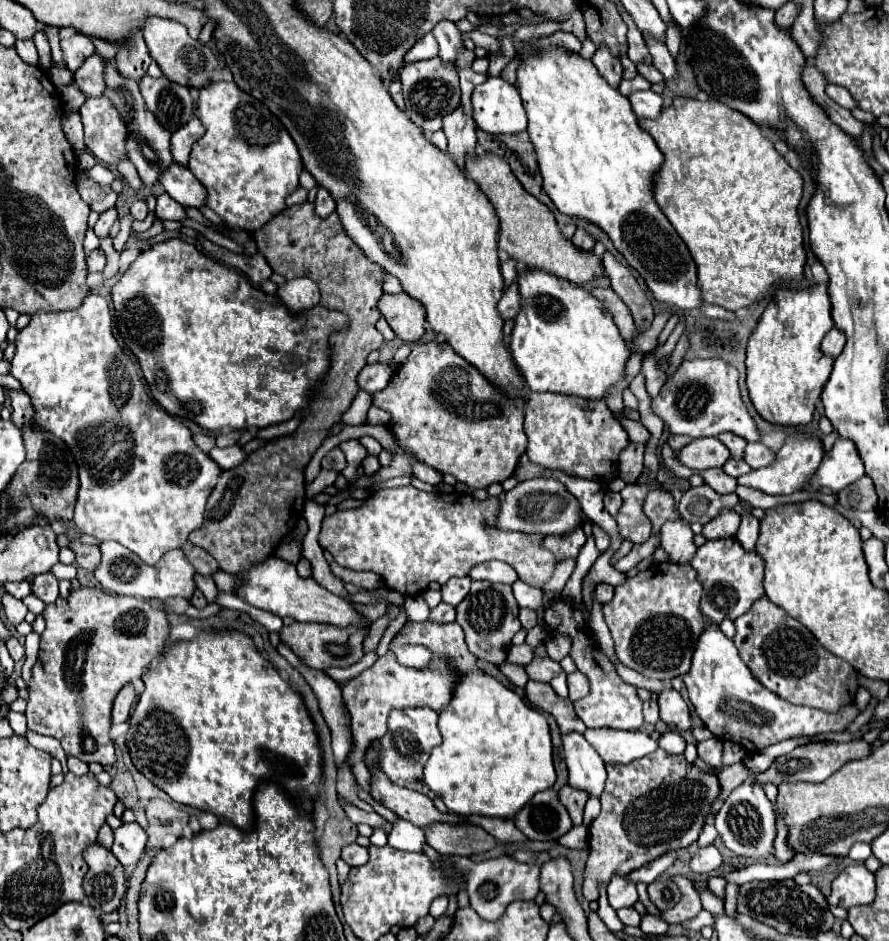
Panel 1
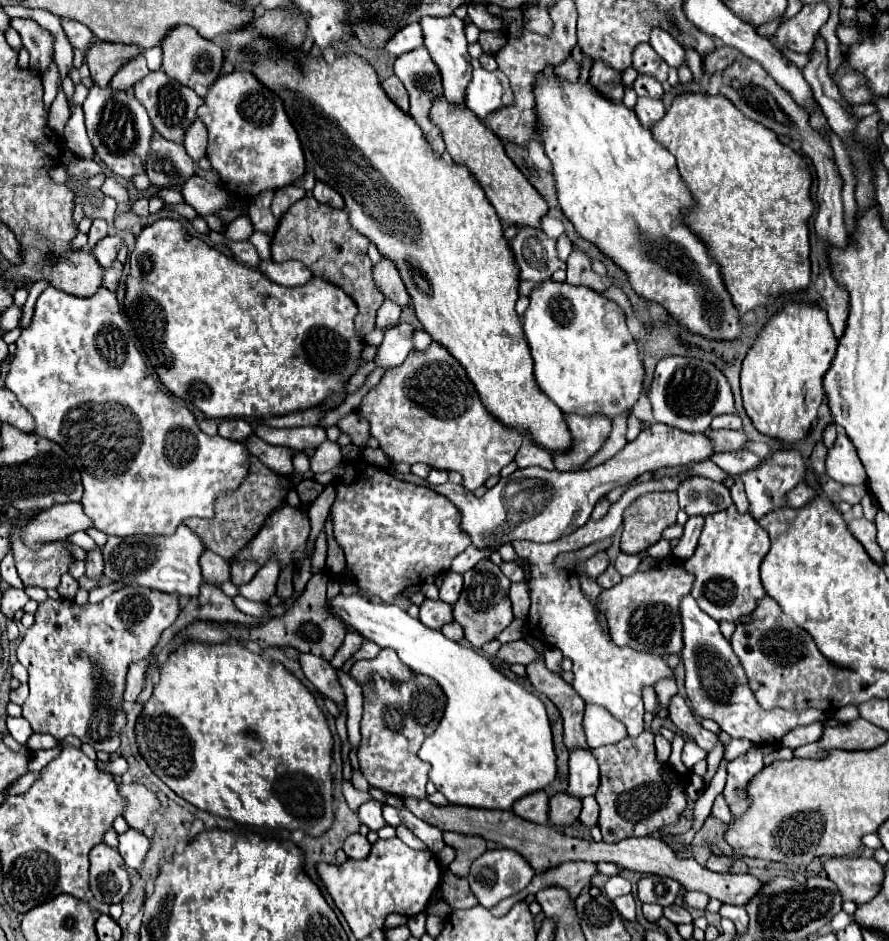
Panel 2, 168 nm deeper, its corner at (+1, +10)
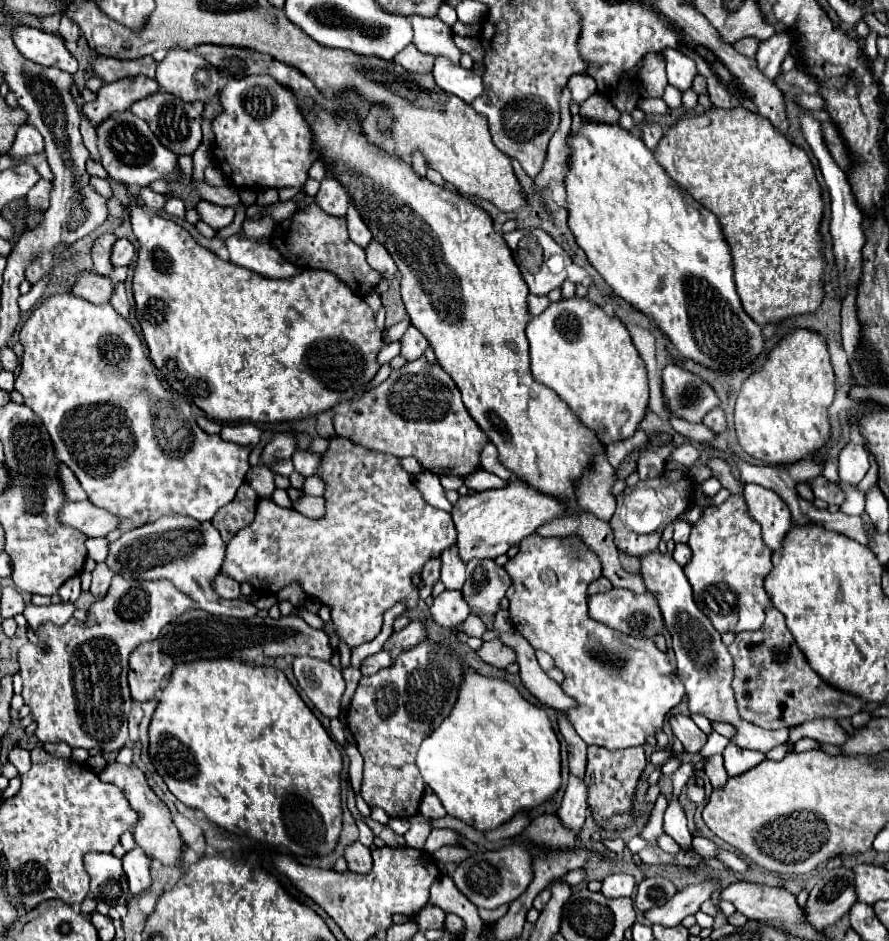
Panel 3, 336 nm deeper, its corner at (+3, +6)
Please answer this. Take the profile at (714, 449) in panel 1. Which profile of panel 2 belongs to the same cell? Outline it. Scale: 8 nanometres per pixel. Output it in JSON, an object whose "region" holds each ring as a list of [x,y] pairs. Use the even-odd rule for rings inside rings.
{"region":[[[651,424],[633,442],[627,442],[621,452],[611,460],[579,472],[557,472],[543,468],[523,468],[515,470],[511,476],[501,478],[493,488],[489,488],[481,498],[465,492],[463,486],[443,484],[435,490],[447,496],[461,512],[461,530],[471,536],[475,548],[497,550],[501,544],[513,540],[531,542],[551,542],[565,534],[571,534],[583,526],[599,498],[609,494],[617,486],[633,482],[637,476],[649,470],[659,470],[665,466],[685,466],[689,462],[701,462],[711,458],[713,446],[705,434],[689,434],[677,428],[667,428],[665,424]]]}

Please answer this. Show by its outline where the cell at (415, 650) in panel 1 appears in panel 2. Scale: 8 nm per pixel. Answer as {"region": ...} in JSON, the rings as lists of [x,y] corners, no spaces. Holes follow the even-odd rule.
{"region":[[[337,596],[329,602],[329,606],[339,614],[339,618],[359,630],[367,640],[373,640],[381,648],[393,648],[403,664],[411,670],[431,676],[447,694],[445,716],[439,722],[437,730],[425,738],[419,748],[419,758],[431,764],[429,780],[435,788],[449,800],[449,804],[471,806],[471,808],[487,808],[487,810],[511,810],[511,806],[531,794],[547,788],[555,776],[555,750],[549,718],[545,712],[545,704],[527,692],[517,682],[511,682],[501,672],[497,672],[487,658],[477,654],[475,650],[461,646],[445,638],[439,630],[431,630],[423,626],[419,620],[411,618],[405,610],[395,604],[385,602],[367,602],[363,596]]]}

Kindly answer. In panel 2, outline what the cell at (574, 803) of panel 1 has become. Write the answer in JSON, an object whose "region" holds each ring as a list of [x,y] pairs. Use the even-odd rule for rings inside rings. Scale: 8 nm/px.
{"region":[[[565,792],[555,794],[549,800],[549,822],[553,826],[571,826],[581,812],[581,800]]]}

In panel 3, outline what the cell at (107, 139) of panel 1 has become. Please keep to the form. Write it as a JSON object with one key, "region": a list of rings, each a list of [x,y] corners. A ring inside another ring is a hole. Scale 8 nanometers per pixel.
{"region":[[[131,110],[113,112],[107,120],[97,124],[95,130],[97,130],[97,148],[99,148],[101,164],[111,180],[131,188],[149,186],[153,180],[159,178],[175,180],[173,170],[177,164],[177,156],[169,152],[165,146],[161,146],[157,136],[149,130],[147,122],[137,118]]]}

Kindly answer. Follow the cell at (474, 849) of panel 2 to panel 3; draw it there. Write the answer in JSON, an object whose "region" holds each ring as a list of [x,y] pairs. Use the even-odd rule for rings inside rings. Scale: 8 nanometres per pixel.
{"region":[[[433,828],[427,842],[425,842],[425,850],[427,852],[435,852],[443,846],[459,846],[459,836],[455,830],[449,828]]]}

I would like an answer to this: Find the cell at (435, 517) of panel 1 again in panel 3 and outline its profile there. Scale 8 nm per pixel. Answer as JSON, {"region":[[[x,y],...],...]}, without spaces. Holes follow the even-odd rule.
{"region":[[[339,436],[337,438],[331,438],[329,442],[331,442],[329,444],[329,450],[323,454],[321,472],[317,472],[325,480],[325,484],[327,484],[327,490],[325,490],[325,508],[327,508],[327,514],[325,514],[325,518],[321,518],[321,520],[309,520],[301,512],[297,512],[293,508],[281,508],[271,498],[263,498],[261,504],[259,504],[259,508],[257,508],[257,516],[255,516],[253,524],[249,528],[243,528],[243,532],[237,534],[227,544],[225,560],[223,560],[223,568],[221,570],[227,576],[233,576],[233,580],[237,580],[237,582],[251,582],[251,586],[257,592],[261,592],[261,594],[277,594],[283,586],[299,580],[307,596],[313,596],[313,598],[321,600],[323,604],[329,604],[331,606],[331,618],[333,618],[333,624],[335,624],[335,630],[337,630],[339,640],[347,642],[347,646],[355,648],[359,644],[371,642],[381,632],[381,624],[383,624],[385,610],[389,610],[397,602],[405,602],[407,608],[413,608],[417,604],[419,596],[417,596],[417,590],[411,586],[411,578],[413,578],[413,574],[423,572],[423,566],[427,564],[427,560],[439,558],[447,548],[455,546],[455,528],[453,528],[453,520],[451,520],[449,512],[439,510],[439,508],[433,508],[431,504],[427,504],[421,498],[421,492],[413,486],[413,482],[409,480],[409,474],[399,466],[399,458],[397,456],[361,448],[359,444],[353,444],[351,440],[345,440],[345,438],[339,438]]]}

